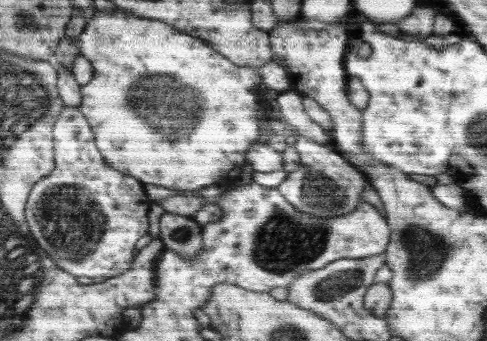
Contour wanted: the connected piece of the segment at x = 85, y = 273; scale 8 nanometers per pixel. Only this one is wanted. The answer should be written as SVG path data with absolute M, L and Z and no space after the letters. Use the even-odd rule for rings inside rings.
M64 107L53 126L55 168L33 185L33 195L28 199L29 211L25 211L26 224L41 249L57 263L59 269L77 277L117 277L131 269L136 244L148 233L148 214L152 206L144 184L131 175L123 175L116 168L109 167L96 147L95 132L87 117L78 109Z

